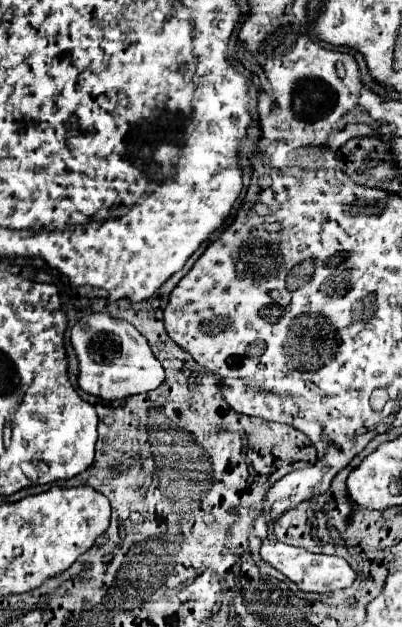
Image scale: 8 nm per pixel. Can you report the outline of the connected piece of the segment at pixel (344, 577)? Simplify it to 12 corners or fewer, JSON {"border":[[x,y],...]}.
{"border":[[261,546],[263,562],[303,592],[347,588],[355,572],[335,555]]}

